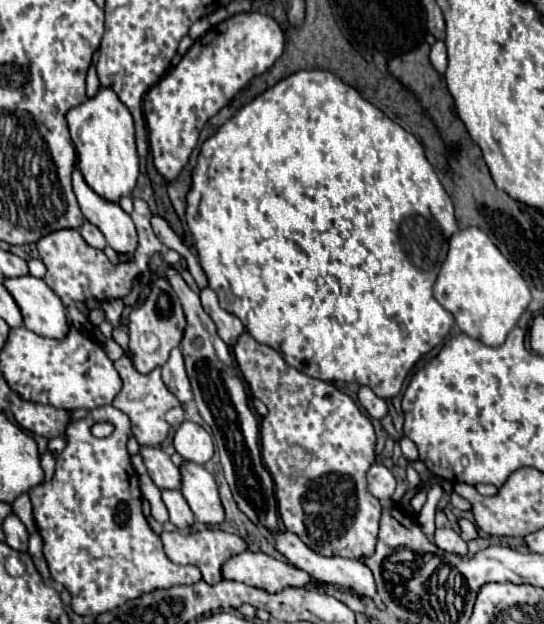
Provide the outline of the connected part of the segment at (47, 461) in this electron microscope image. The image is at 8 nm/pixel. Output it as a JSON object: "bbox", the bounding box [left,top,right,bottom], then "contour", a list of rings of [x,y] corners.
{"bbox":[41,449,55,481],"contour":[[[49,449],[41,455],[41,467],[45,471],[45,481],[49,481],[53,477],[53,471],[55,471],[55,455]]]}

